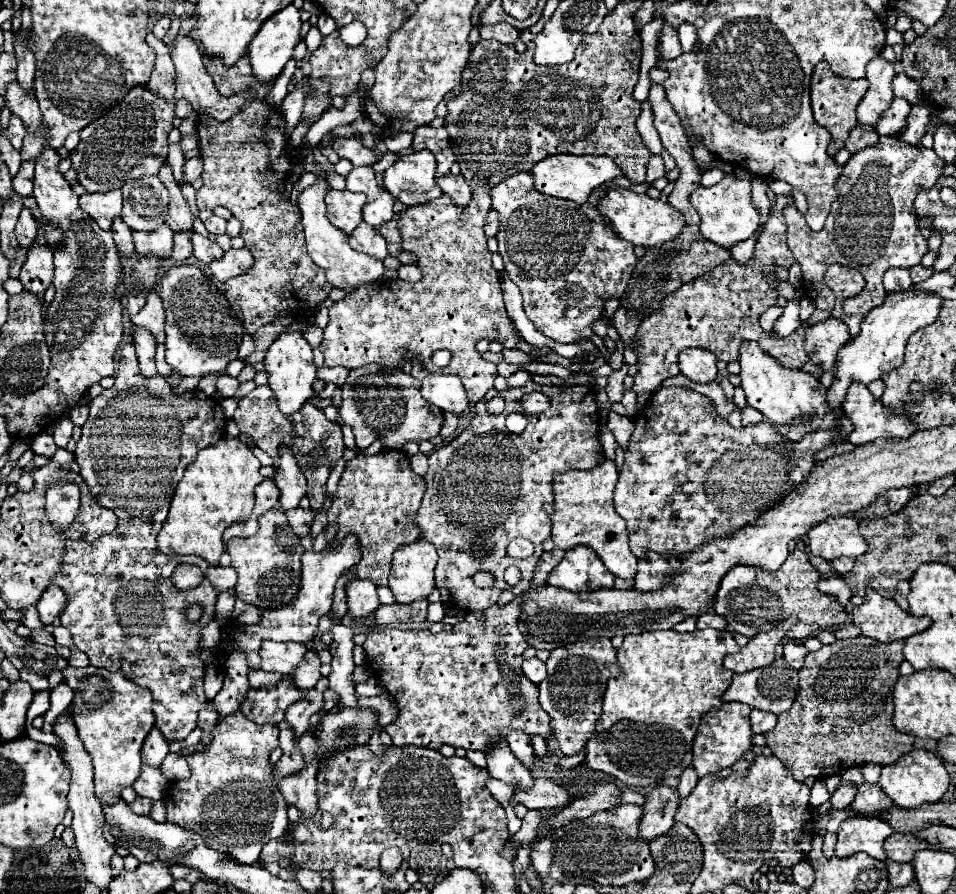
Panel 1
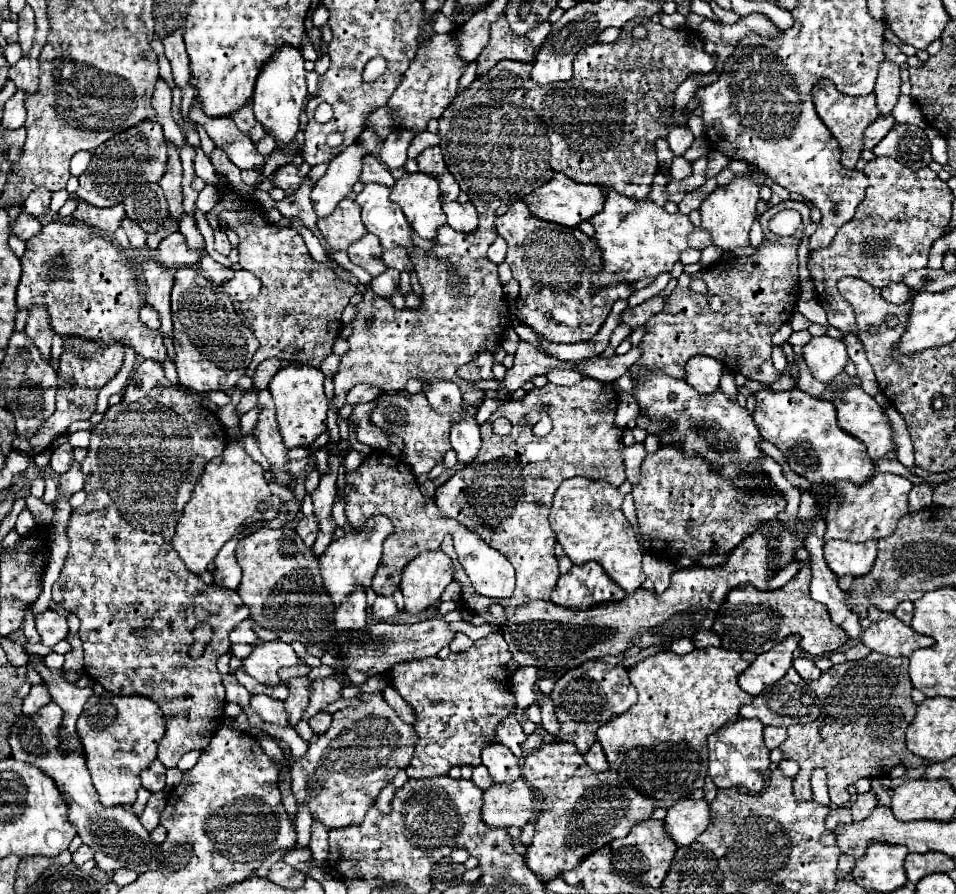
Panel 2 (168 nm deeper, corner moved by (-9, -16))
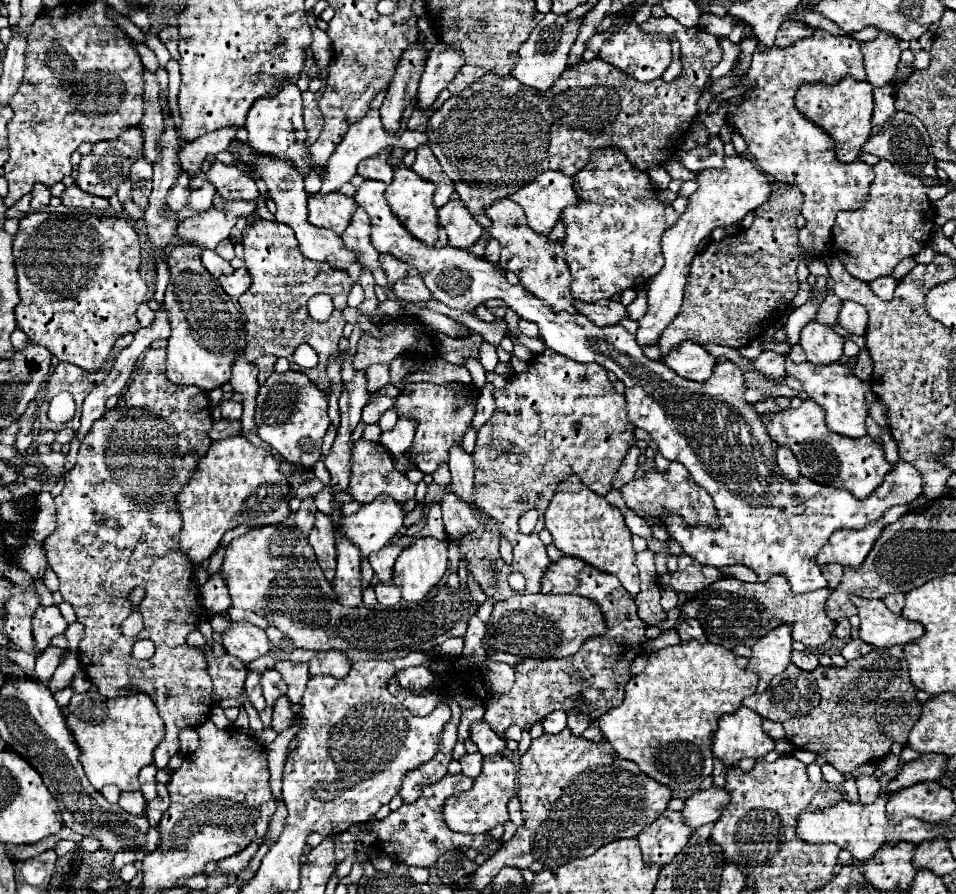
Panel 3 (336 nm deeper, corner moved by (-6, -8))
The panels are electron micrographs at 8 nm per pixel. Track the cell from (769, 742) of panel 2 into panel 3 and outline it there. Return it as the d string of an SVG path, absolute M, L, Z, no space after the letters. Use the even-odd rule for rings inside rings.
M764 720L764 732L766 732L772 740L782 740L782 738L784 738L784 726L782 726L780 722Z

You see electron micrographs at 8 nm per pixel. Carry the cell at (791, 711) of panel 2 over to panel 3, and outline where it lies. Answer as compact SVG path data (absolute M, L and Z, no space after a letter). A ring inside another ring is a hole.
M790 664L786 668L786 672L776 676L762 694L752 694L742 700L744 706L756 710L762 718L768 718L772 722L786 722L796 716L806 716L808 712L812 712L818 706L818 702L820 702L820 692L816 686L816 678L812 676L812 672L804 672L804 670L796 668L794 664Z

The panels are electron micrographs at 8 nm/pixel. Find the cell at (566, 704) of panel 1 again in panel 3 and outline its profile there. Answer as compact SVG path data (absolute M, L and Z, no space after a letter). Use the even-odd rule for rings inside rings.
M570 712L568 714L568 728L576 736L580 736L590 724L592 724L592 720L586 714L582 714L582 712Z

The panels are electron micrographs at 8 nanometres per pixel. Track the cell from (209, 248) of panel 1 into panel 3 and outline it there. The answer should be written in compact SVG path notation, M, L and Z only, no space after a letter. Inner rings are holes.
M202 250L202 262L206 266L206 270L214 276L214 278L220 278L222 274L232 274L234 268L230 266L228 260L220 258L214 250Z

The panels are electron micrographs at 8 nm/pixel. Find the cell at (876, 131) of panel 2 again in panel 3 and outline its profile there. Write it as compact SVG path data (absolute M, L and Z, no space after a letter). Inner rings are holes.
M880 86L874 88L874 114L872 114L872 134L880 132L882 124L892 118L896 112L894 108L894 88L892 86Z

